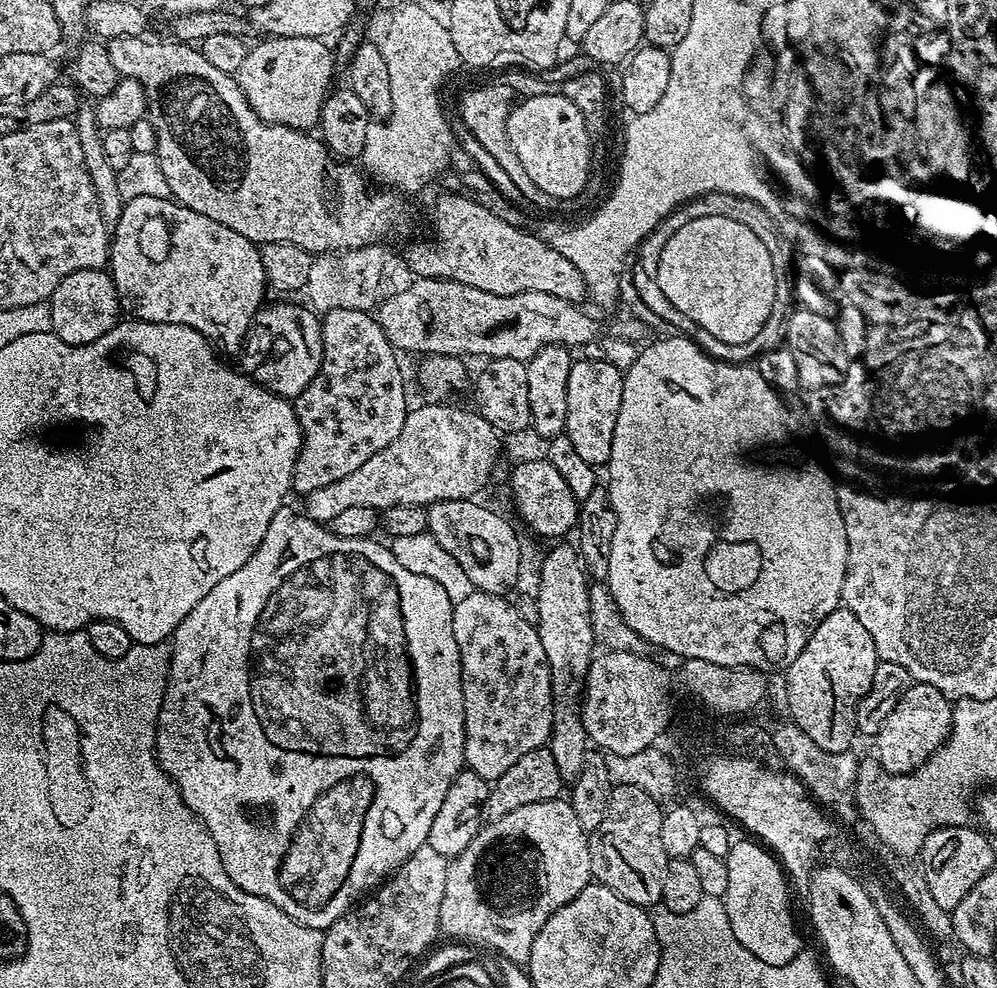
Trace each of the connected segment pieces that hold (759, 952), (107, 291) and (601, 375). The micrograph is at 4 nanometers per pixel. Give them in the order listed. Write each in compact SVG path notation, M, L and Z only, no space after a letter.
M752 838L746 840L737 839L733 843L728 855L724 857L726 862L727 885L726 894L722 898L724 909L730 922L730 930L734 930L734 938L754 954L762 962L770 966L786 966L794 957L799 956L802 951L800 936L796 933L796 920L788 909L788 880L780 861L764 846Z
M104 268L74 270L74 274L66 274L66 278L58 282L50 298L50 307L51 332L67 344L89 344L102 338L102 334L106 334L118 323L118 317L121 315L119 312L122 312L112 277Z
M583 358L577 359L570 370L570 378L566 378L566 426L564 427L563 435L570 438L570 443L574 445L574 451L584 459L585 462L590 462L594 466L607 465L610 458L610 446L614 440L614 422L618 422L618 406L622 406L622 386L624 385L624 373L619 372L614 366L610 366L610 362L603 360L586 360Z

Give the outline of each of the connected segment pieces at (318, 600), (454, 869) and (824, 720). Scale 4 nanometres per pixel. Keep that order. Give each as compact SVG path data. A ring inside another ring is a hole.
M282 506L270 518L270 526L266 526L266 534L262 542L258 542L258 550L250 554L246 566L242 570L234 570L230 578L222 578L186 618L177 626L170 637L170 655L168 658L168 685L162 698L160 713L156 719L156 760L160 769L172 780L184 799L184 805L191 810L192 815L207 828L214 846L218 846L218 854L222 858L222 866L226 866L226 874L230 874L230 882L238 886L246 894L254 894L258 898L266 898L278 906L292 920L302 922L308 928L329 928L334 921L353 907L365 894L384 883L400 865L406 863L423 844L428 843L430 826L434 826L434 814L438 814L442 806L442 798L446 798L446 790L450 790L450 782L454 782L456 775L465 767L464 762L464 699L462 698L462 678L460 677L460 655L458 642L454 642L452 629L453 600L430 578L422 578L418 574L410 574L410 570L402 570L398 566L398 558L394 558L391 547L375 544L375 539L342 538L334 534L329 527L309 519L303 514L294 513L288 506Z
M564 798L530 802L530 806L510 810L506 818L485 823L474 842L470 842L462 854L451 857L446 890L442 894L441 933L456 940L485 944L501 952L506 959L520 966L527 965L534 938L538 938L538 930L546 926L550 914L566 906L566 902L578 898L585 886L593 883L588 837L582 822L578 822L578 814L574 814L571 803Z
M846 607L835 608L810 634L810 642L802 646L802 654L790 662L790 666L783 673L784 676L784 700L788 703L790 720L810 736L811 742L820 746L826 752L846 752L853 746L852 739L857 739L856 711L858 702L870 688L870 681L874 678L874 670L878 663L878 657L874 650L874 644L870 634L866 634L866 628L850 614Z

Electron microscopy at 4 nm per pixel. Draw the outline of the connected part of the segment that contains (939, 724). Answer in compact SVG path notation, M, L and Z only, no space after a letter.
M909 683L908 689L898 698L894 705L894 710L886 717L886 722L882 722L882 730L874 738L876 744L876 756L881 768L892 776L907 776L909 772L914 772L921 768L937 750L948 740L948 732L952 729L952 704L949 697L934 690L932 686L925 684Z

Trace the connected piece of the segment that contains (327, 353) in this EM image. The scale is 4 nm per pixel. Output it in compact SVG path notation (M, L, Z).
M349 308L323 313L320 345L322 358L318 374L314 374L314 382L294 398L296 418L300 423L300 453L294 462L292 492L301 492L304 498L314 490L322 490L322 486L330 486L330 482L338 482L338 478L346 478L346 474L358 470L362 462L374 458L378 450L386 450L386 446L398 438L410 409L404 393L404 376L396 361L398 352L384 336L375 315Z

